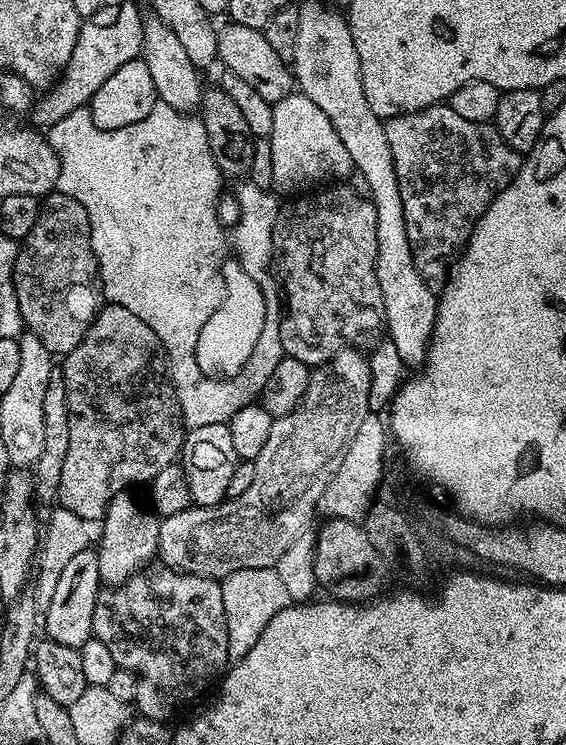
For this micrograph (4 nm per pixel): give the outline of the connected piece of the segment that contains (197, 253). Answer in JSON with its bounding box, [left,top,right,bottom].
[46,102,284,429]

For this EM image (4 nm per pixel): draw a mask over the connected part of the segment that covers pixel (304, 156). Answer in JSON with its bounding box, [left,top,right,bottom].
[270,94,340,192]

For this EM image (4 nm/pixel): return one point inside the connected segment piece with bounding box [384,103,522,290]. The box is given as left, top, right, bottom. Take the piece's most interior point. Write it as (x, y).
(449, 170)

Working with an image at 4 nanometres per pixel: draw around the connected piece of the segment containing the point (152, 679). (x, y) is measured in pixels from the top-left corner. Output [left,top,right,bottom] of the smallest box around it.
[92,567,230,721]

